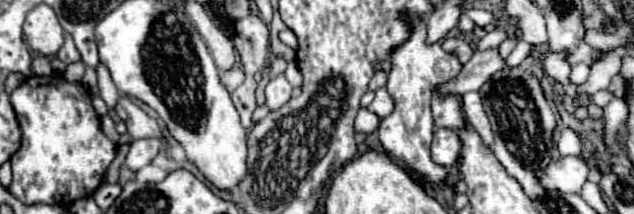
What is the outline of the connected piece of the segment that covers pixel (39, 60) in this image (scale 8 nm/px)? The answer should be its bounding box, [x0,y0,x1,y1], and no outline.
[31,55,53,76]

